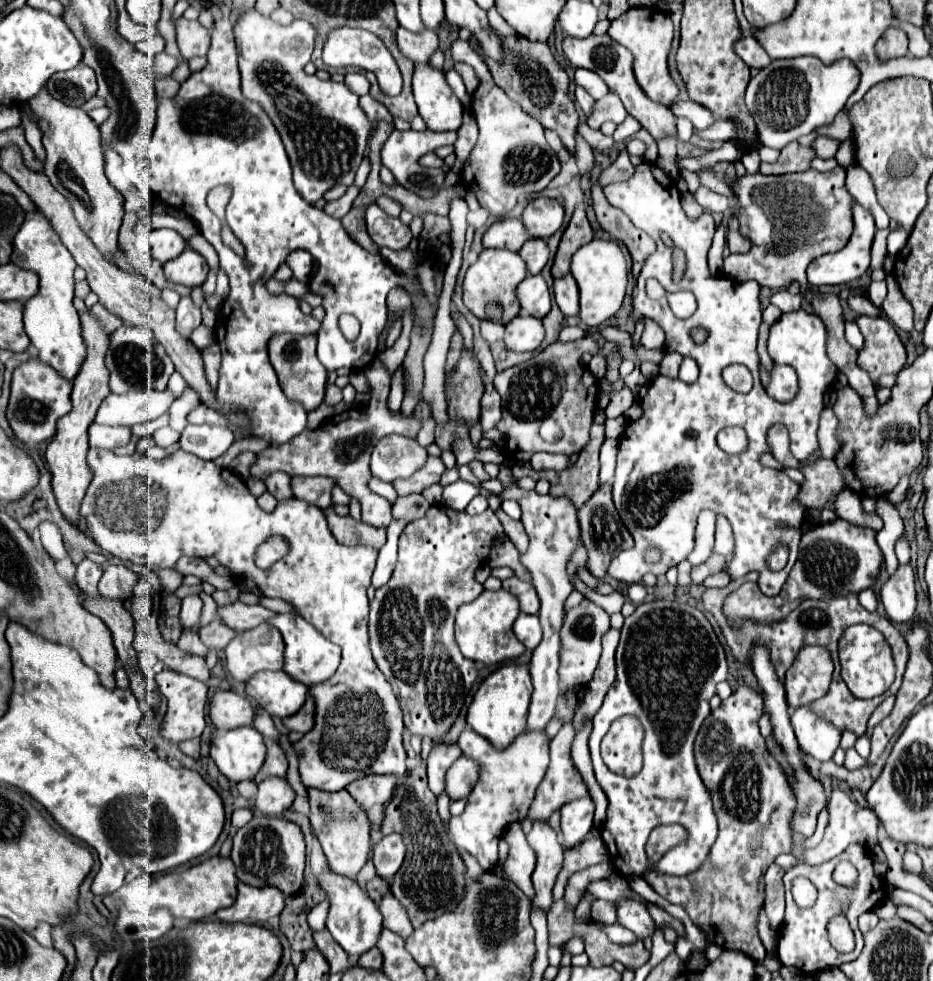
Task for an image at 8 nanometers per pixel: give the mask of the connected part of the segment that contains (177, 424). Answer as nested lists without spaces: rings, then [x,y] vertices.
[[[187,388],[185,396],[181,396],[177,402],[173,402],[171,408],[169,408],[169,414],[171,414],[169,426],[177,432],[183,432],[183,428],[187,426],[187,424],[183,424],[183,420],[189,414],[189,410],[193,408],[193,404],[197,404],[197,402],[199,402],[199,398],[195,396],[195,392],[191,388]]]

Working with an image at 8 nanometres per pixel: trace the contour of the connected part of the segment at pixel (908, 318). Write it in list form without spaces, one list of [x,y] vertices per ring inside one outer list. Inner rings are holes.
[[[887,276],[887,288],[889,288],[889,294],[883,302],[883,312],[885,316],[901,330],[905,332],[911,332],[913,330],[913,306],[911,302],[903,296],[903,292],[899,290],[899,284],[895,282],[893,276]]]

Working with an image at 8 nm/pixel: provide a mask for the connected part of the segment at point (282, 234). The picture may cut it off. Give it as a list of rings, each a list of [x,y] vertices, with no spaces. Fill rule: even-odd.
[[[223,8],[223,18],[215,22],[207,60],[203,70],[193,72],[181,84],[175,98],[157,100],[157,122],[147,146],[147,162],[151,170],[149,186],[167,204],[183,206],[185,214],[193,218],[199,232],[217,250],[221,268],[229,276],[231,292],[221,306],[221,322],[215,326],[223,356],[217,394],[225,410],[231,406],[247,410],[253,420],[253,434],[281,444],[303,432],[307,412],[299,402],[295,404],[289,400],[279,388],[277,374],[267,360],[269,338],[277,332],[317,334],[317,356],[329,372],[339,368],[361,370],[371,364],[378,351],[389,290],[403,288],[409,294],[413,326],[419,318],[415,298],[425,298],[431,310],[437,312],[439,292],[433,272],[435,256],[425,252],[413,278],[403,276],[401,272],[397,274],[379,254],[371,254],[353,242],[341,220],[331,218],[299,196],[291,180],[289,158],[275,126],[257,104],[243,100],[239,92],[233,22],[229,20],[227,8]],[[221,184],[227,184],[233,190],[225,220],[245,246],[245,258],[237,256],[221,242],[221,222],[207,206],[209,190]],[[297,248],[311,252],[315,264],[319,264],[319,272],[315,270],[313,280],[309,280],[309,292],[323,298],[325,320],[321,324],[315,318],[301,314],[295,298],[285,294],[269,296],[265,290],[265,280],[269,280],[287,254]],[[341,314],[353,314],[359,320],[361,330],[357,340],[349,342],[343,338],[337,326]]]

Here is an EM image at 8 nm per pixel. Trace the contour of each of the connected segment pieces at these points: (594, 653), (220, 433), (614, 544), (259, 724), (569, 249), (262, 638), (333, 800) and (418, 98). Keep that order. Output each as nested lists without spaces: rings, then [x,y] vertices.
[[[583,600],[579,606],[571,608],[565,614],[565,622],[561,628],[561,648],[559,648],[559,700],[555,710],[555,720],[561,724],[569,724],[573,720],[573,710],[567,706],[567,692],[587,686],[601,658],[601,638],[609,630],[609,616],[603,608],[593,604],[591,600]]]
[[[189,426],[181,434],[179,444],[185,452],[191,452],[203,460],[215,460],[223,456],[235,442],[235,434],[227,426]]]
[[[603,486],[601,490],[595,492],[595,496],[579,510],[579,526],[581,526],[581,538],[583,544],[587,548],[587,570],[597,578],[603,580],[607,576],[607,568],[611,564],[611,560],[627,550],[633,548],[633,536],[629,534],[629,530],[623,526],[613,500],[611,500],[611,486]]]
[[[259,708],[257,710],[257,718],[255,718],[255,722],[253,722],[253,726],[265,736],[265,738],[271,738],[271,740],[275,740],[275,742],[279,742],[279,738],[281,738],[281,734],[277,732],[277,728],[273,726],[273,720],[271,720],[271,716],[263,710],[263,708]]]
[[[577,208],[563,238],[561,238],[561,244],[559,244],[559,250],[555,254],[555,262],[553,262],[553,268],[551,268],[551,274],[553,278],[561,278],[565,274],[569,274],[569,264],[571,264],[571,258],[573,254],[583,246],[587,244],[589,240],[593,240],[593,230],[591,230],[591,224],[585,216],[585,210],[583,208]]]
[[[261,624],[235,636],[225,648],[227,670],[237,682],[247,682],[251,676],[263,670],[283,670],[285,644],[277,628]]]
[[[309,788],[309,804],[311,804],[311,828],[319,838],[323,852],[329,860],[333,872],[343,876],[355,876],[367,862],[369,856],[369,820],[363,808],[355,804],[347,790],[339,792],[325,792],[317,788]]]
[[[415,64],[413,94],[419,114],[429,130],[459,130],[463,108],[459,98],[449,88],[443,70],[433,68],[431,64]]]

